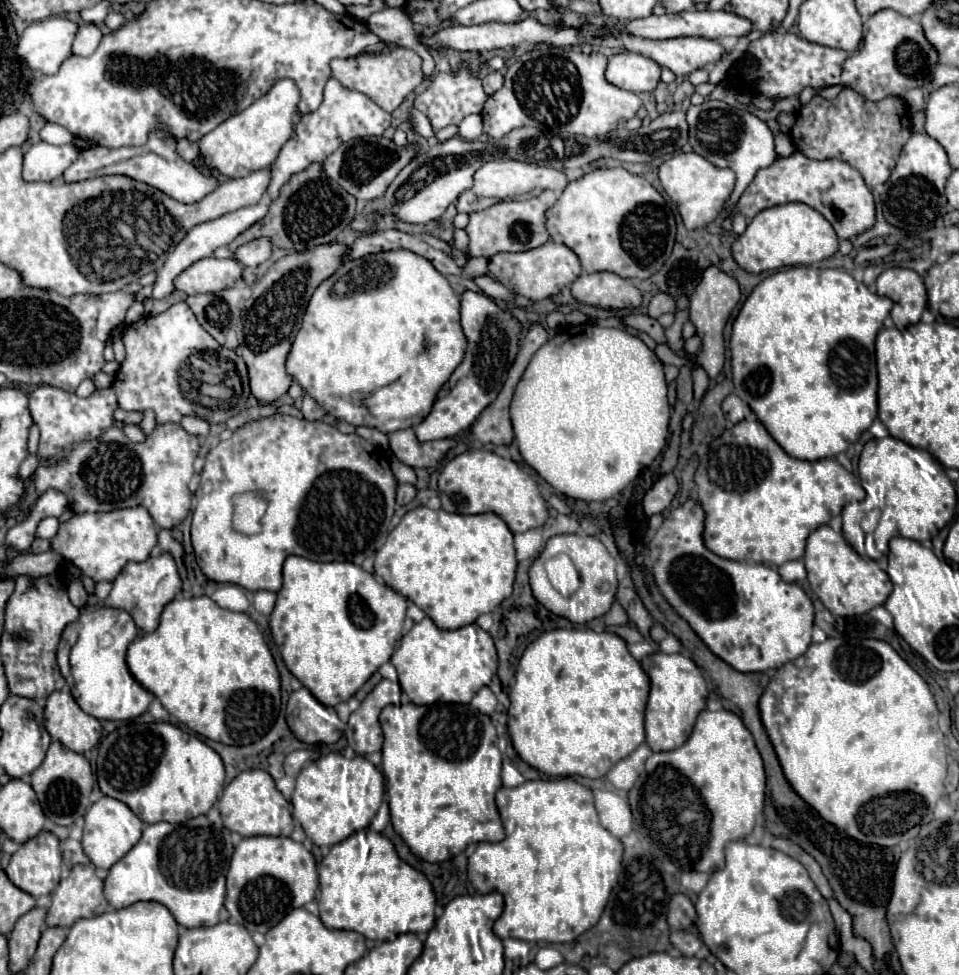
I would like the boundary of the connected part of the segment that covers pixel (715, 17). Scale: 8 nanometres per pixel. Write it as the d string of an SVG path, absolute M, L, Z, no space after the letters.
M690 10L690 12L682 12L682 14L648 16L648 18L642 18L642 20L632 20L626 26L612 24L612 28L618 30L618 32L636 34L636 36L650 38L650 40L668 40L668 38L680 38L680 36L700 36L700 38L706 38L706 40L718 40L718 38L724 38L724 36L736 36L736 38L748 36L752 32L752 22L748 18L742 18L742 16L736 16L732 12L724 12L724 10L720 10L720 12Z

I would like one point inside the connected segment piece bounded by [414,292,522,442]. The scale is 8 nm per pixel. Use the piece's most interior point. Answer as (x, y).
(493, 335)

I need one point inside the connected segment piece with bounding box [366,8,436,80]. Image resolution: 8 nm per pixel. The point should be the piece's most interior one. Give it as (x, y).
(393, 26)

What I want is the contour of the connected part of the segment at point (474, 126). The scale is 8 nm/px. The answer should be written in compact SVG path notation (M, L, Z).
M470 114L458 124L458 134L464 140L476 140L482 134L482 116L480 114Z

